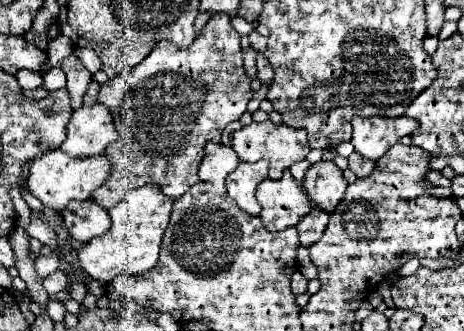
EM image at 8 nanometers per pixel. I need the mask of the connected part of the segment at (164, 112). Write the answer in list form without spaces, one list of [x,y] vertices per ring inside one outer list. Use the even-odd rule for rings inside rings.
[[[228,16],[210,18],[204,32],[186,50],[176,48],[172,42],[158,42],[144,62],[100,86],[98,102],[110,110],[118,140],[104,152],[110,160],[110,176],[90,196],[90,200],[108,210],[110,206],[116,206],[130,190],[150,182],[158,184],[168,198],[180,198],[192,184],[198,182],[198,166],[204,158],[204,146],[208,142],[220,144],[222,130],[230,122],[240,120],[250,98],[252,90],[250,78],[244,72],[240,36],[232,28]]]

